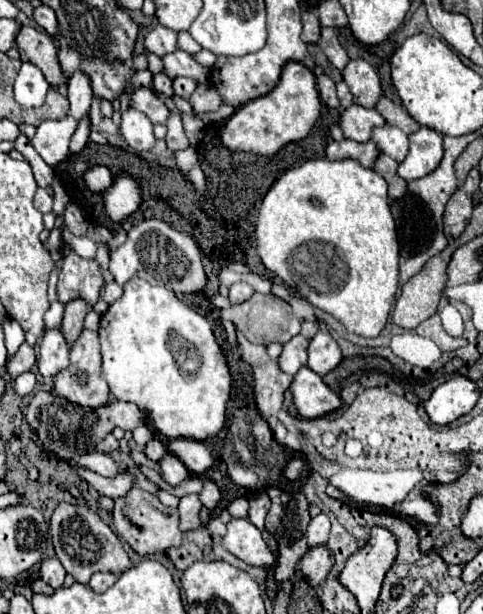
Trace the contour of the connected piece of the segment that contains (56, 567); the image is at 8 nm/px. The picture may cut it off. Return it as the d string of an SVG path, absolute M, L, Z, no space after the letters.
M48 558L48 560L42 560L42 566L40 566L40 578L50 584L52 588L60 588L64 584L64 576L66 576L66 570L62 568L62 564L58 562L58 558Z

